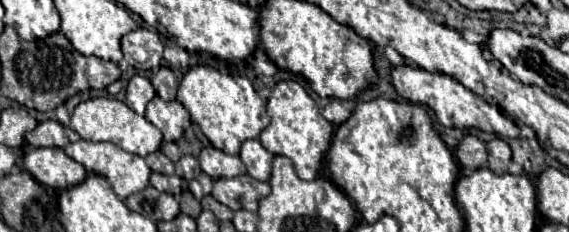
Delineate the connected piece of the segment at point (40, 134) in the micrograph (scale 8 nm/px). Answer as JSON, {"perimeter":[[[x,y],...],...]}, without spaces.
{"perimeter":[[[55,120],[39,122],[35,130],[31,130],[31,132],[25,134],[27,144],[33,146],[33,148],[41,148],[41,146],[65,148],[67,144],[76,142],[79,139],[79,134],[65,126],[61,126]]]}

